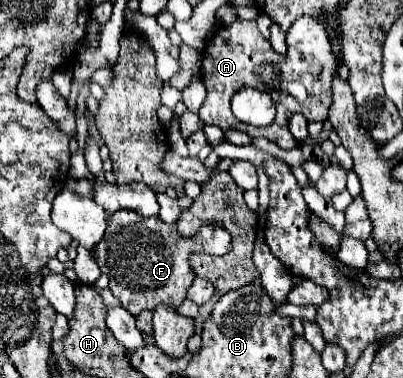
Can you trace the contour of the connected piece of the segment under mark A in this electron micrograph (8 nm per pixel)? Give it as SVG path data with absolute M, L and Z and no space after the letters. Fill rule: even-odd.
M312 16L298 18L286 34L288 52L286 56L280 56L260 34L254 20L238 18L230 26L220 26L216 36L208 42L202 58L202 76L208 96L202 108L198 110L198 116L204 120L204 124L216 124L222 130L236 128L252 138L264 136L284 150L298 148L296 140L290 136L288 130L288 116L300 112L306 116L306 120L326 120L328 110L332 106L332 80L336 76L336 56L332 52L326 30L322 28L324 26L318 24L318 20L314 20ZM242 86L252 86L272 96L276 106L276 118L272 120L272 124L256 128L240 122L236 116L230 114L230 98Z

